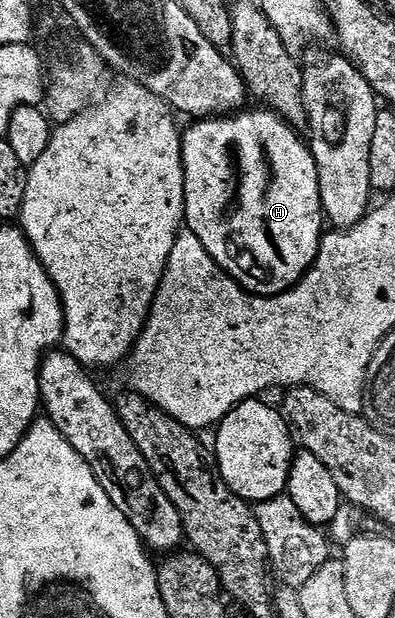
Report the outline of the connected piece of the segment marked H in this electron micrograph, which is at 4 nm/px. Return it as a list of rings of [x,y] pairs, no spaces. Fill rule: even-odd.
[[[255,107],[252,113],[240,111],[234,115],[224,115],[210,119],[199,119],[191,130],[182,134],[183,138],[183,170],[185,171],[185,225],[190,233],[201,239],[201,247],[209,251],[209,255],[228,273],[237,284],[248,293],[256,293],[259,297],[272,297],[278,293],[294,290],[295,285],[307,273],[311,272],[311,264],[319,254],[319,242],[325,236],[325,218],[321,203],[321,187],[317,175],[317,163],[311,154],[310,144],[303,141],[298,132],[292,129],[277,113],[266,107]]]

